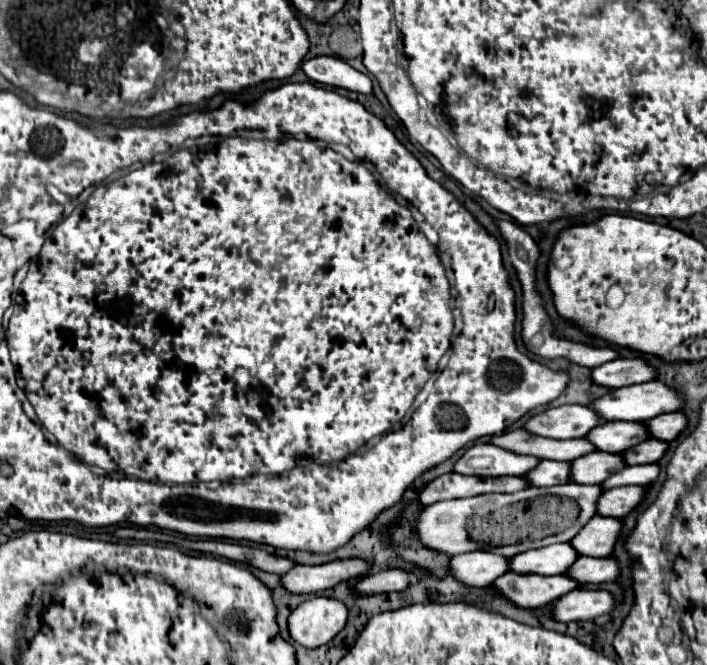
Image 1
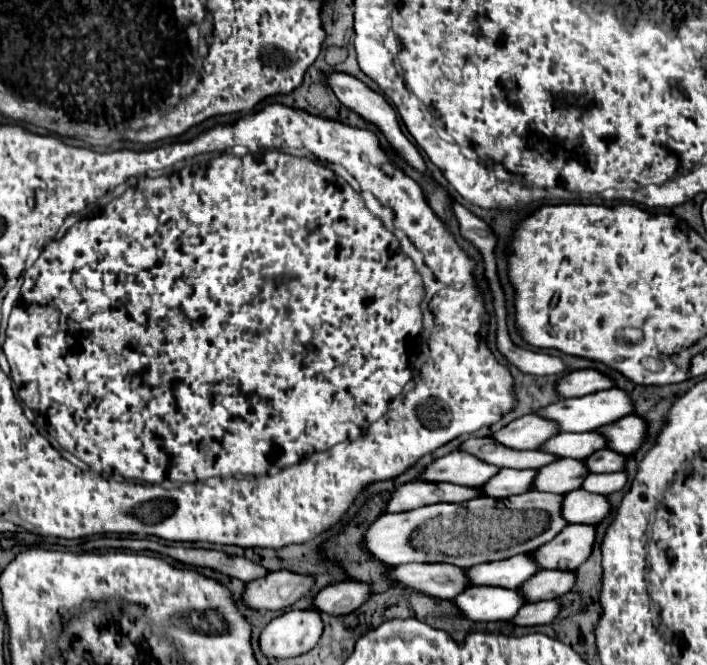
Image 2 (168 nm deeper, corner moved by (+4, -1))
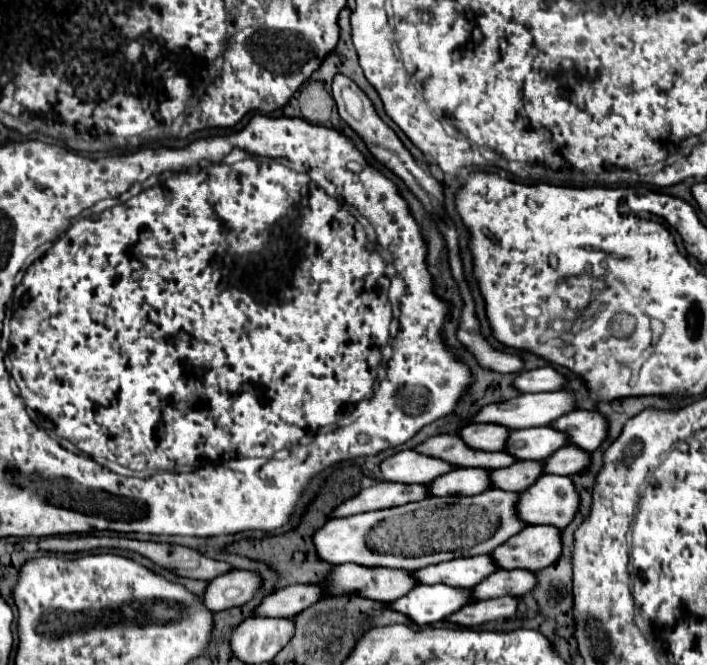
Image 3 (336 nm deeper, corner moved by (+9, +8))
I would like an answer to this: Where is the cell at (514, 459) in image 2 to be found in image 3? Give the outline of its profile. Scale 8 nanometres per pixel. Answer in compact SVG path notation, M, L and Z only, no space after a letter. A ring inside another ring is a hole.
M436 435L420 445L414 447L416 453L442 459L452 467L482 467L482 469L494 469L494 467L508 467L516 459L510 459L506 451L498 453L488 453L488 451L474 451L458 439L458 435Z

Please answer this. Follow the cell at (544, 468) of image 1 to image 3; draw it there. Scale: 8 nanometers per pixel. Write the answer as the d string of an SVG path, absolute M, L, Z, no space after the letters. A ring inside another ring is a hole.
M452 469L428 483L430 495L478 495L478 491L490 489L486 485L486 471L482 469Z

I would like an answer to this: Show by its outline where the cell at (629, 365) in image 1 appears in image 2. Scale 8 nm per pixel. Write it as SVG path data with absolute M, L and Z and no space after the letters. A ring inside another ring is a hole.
M585 368L585 370L573 370L563 376L563 380L557 384L557 390L563 398L573 398L573 396L587 396L593 392L609 390L613 388L615 382L601 374L599 370Z

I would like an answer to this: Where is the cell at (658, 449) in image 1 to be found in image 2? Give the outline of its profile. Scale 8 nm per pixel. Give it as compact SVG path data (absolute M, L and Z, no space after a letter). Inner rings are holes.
M603 448L597 454L591 454L589 458L585 458L585 464L589 468L589 472L617 472L625 468L625 460L627 456L611 450L611 448Z

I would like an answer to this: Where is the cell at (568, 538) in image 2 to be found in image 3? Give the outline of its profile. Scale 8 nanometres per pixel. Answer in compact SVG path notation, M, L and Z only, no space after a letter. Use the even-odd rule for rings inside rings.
M528 525L518 535L512 535L502 547L490 551L490 557L498 569L528 569L540 571L558 559L560 555L560 531L556 527Z

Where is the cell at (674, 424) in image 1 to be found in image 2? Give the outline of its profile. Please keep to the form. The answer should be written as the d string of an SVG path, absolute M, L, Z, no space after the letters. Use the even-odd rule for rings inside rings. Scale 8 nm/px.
M625 416L615 424L607 424L599 428L603 436L609 440L609 448L623 454L637 452L647 438L647 422L641 416Z

